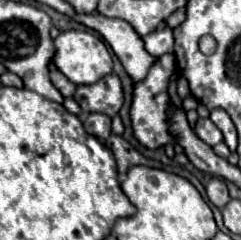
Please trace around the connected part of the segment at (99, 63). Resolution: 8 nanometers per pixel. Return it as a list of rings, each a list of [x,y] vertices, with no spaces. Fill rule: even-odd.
[[[62,31],[54,39],[54,49],[52,63],[76,85],[90,85],[112,73],[112,57],[94,33]]]

